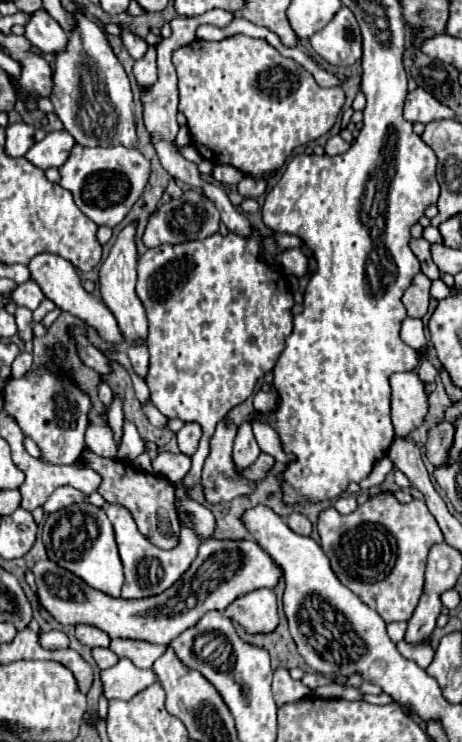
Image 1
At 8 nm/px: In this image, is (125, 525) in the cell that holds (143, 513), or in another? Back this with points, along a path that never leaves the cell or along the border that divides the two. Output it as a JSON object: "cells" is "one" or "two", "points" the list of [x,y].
{"cells":"two","points":[[105,502],[124,505],[125,508],[128,508],[136,520],[140,533],[145,535],[146,539],[149,539],[156,547],[162,549]]}

